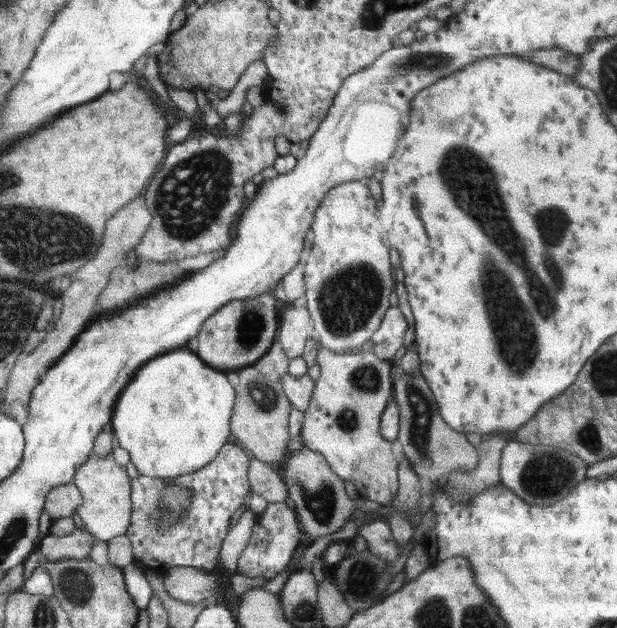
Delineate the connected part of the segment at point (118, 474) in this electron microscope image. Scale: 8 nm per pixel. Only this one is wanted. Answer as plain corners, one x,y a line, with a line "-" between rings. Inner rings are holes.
93,451
87,463
77,470
72,483
76,484
83,494
83,504
77,509
77,514
82,519
87,531
93,533
98,540
107,542
120,535
127,535
133,517
132,484
128,473
126,473
126,468
116,463
112,453
106,457
100,457

